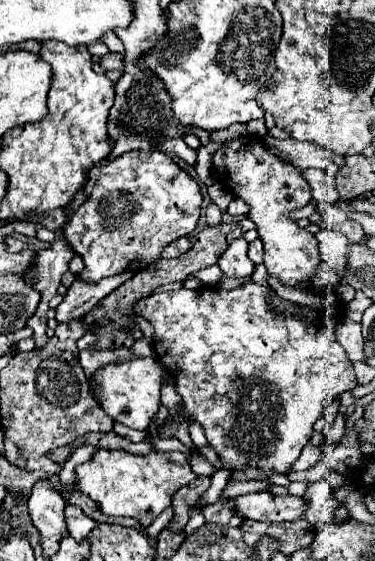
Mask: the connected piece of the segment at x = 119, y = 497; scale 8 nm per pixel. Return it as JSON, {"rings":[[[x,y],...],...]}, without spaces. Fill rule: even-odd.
{"rings":[[[98,450],[94,458],[76,468],[78,490],[90,496],[104,514],[130,516],[144,528],[172,504],[172,496],[182,486],[190,484],[196,474],[190,470],[188,458],[182,452],[156,452],[148,456],[130,454],[126,450]]]}

